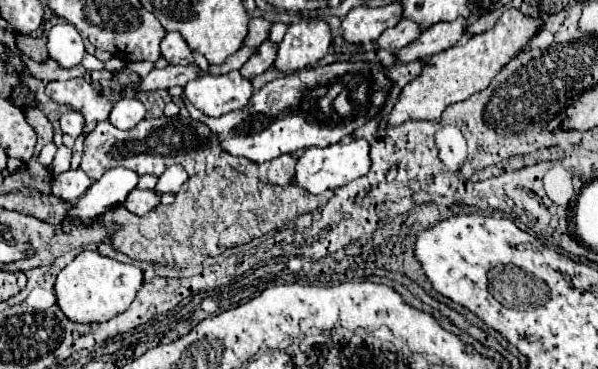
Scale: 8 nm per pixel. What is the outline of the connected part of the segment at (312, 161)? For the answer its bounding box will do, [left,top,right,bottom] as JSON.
[294,137,370,193]

